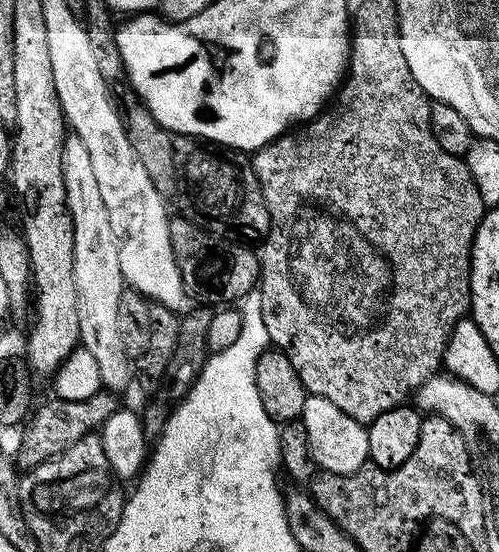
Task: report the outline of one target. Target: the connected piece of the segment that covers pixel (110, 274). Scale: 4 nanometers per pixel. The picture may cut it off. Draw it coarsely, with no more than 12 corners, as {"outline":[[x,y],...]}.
{"outline":[[82,139],[62,171],[74,233],[80,345],[101,386],[134,377],[118,303],[120,242]]}

